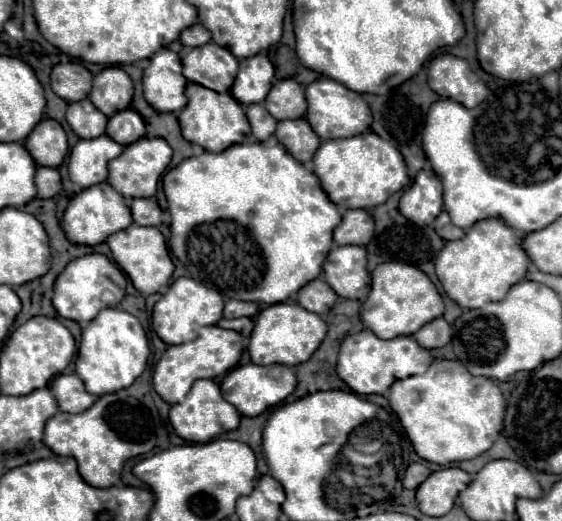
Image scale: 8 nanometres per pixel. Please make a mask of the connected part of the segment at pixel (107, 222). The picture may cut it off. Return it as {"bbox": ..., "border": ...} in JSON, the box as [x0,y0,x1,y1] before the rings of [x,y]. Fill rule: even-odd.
{"bbox":[62,183,132,245],"border":[[[108,183],[92,185],[88,189],[84,189],[82,193],[74,195],[72,201],[68,203],[68,207],[64,211],[64,219],[62,219],[62,227],[68,235],[68,239],[72,243],[82,243],[82,245],[98,245],[102,241],[106,241],[108,235],[112,235],[120,229],[126,229],[128,225],[132,225],[128,201],[124,197],[120,197],[120,193],[116,193],[116,189],[112,189]]]}

